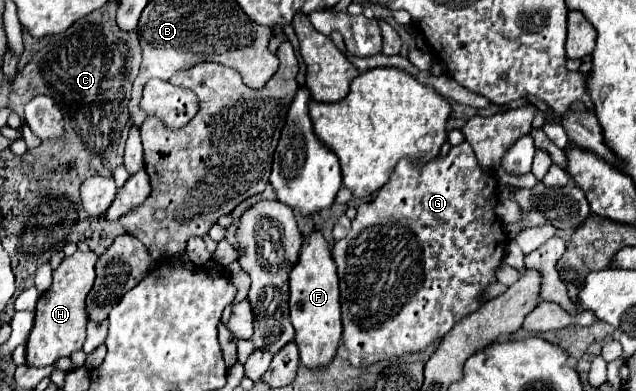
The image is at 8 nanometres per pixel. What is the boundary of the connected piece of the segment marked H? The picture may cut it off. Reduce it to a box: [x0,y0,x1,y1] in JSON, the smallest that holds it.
[27,250,97,368]

